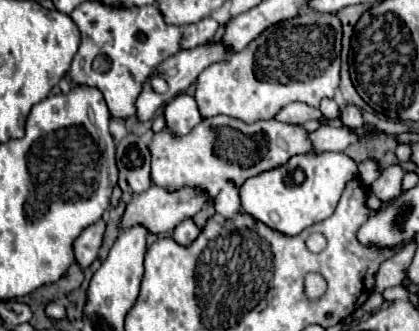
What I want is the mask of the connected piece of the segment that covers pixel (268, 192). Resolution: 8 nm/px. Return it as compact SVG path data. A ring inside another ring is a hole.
M344 152L296 154L286 164L264 170L240 186L242 210L252 214L256 220L262 220L266 226L294 236L304 228L326 220L334 212L346 182L354 176L358 176L358 166Z

